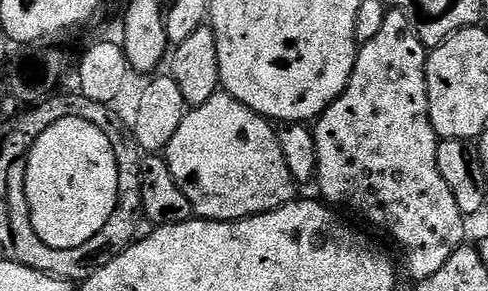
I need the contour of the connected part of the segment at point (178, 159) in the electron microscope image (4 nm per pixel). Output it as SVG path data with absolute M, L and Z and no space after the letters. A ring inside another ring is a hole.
M219 90L207 102L190 107L185 113L175 138L163 153L169 163L179 190L187 194L194 213L202 220L245 220L248 216L258 216L282 208L295 198L295 185L287 162L283 162L283 146L279 146L278 129L255 110L243 106L243 102L233 100L229 93Z

